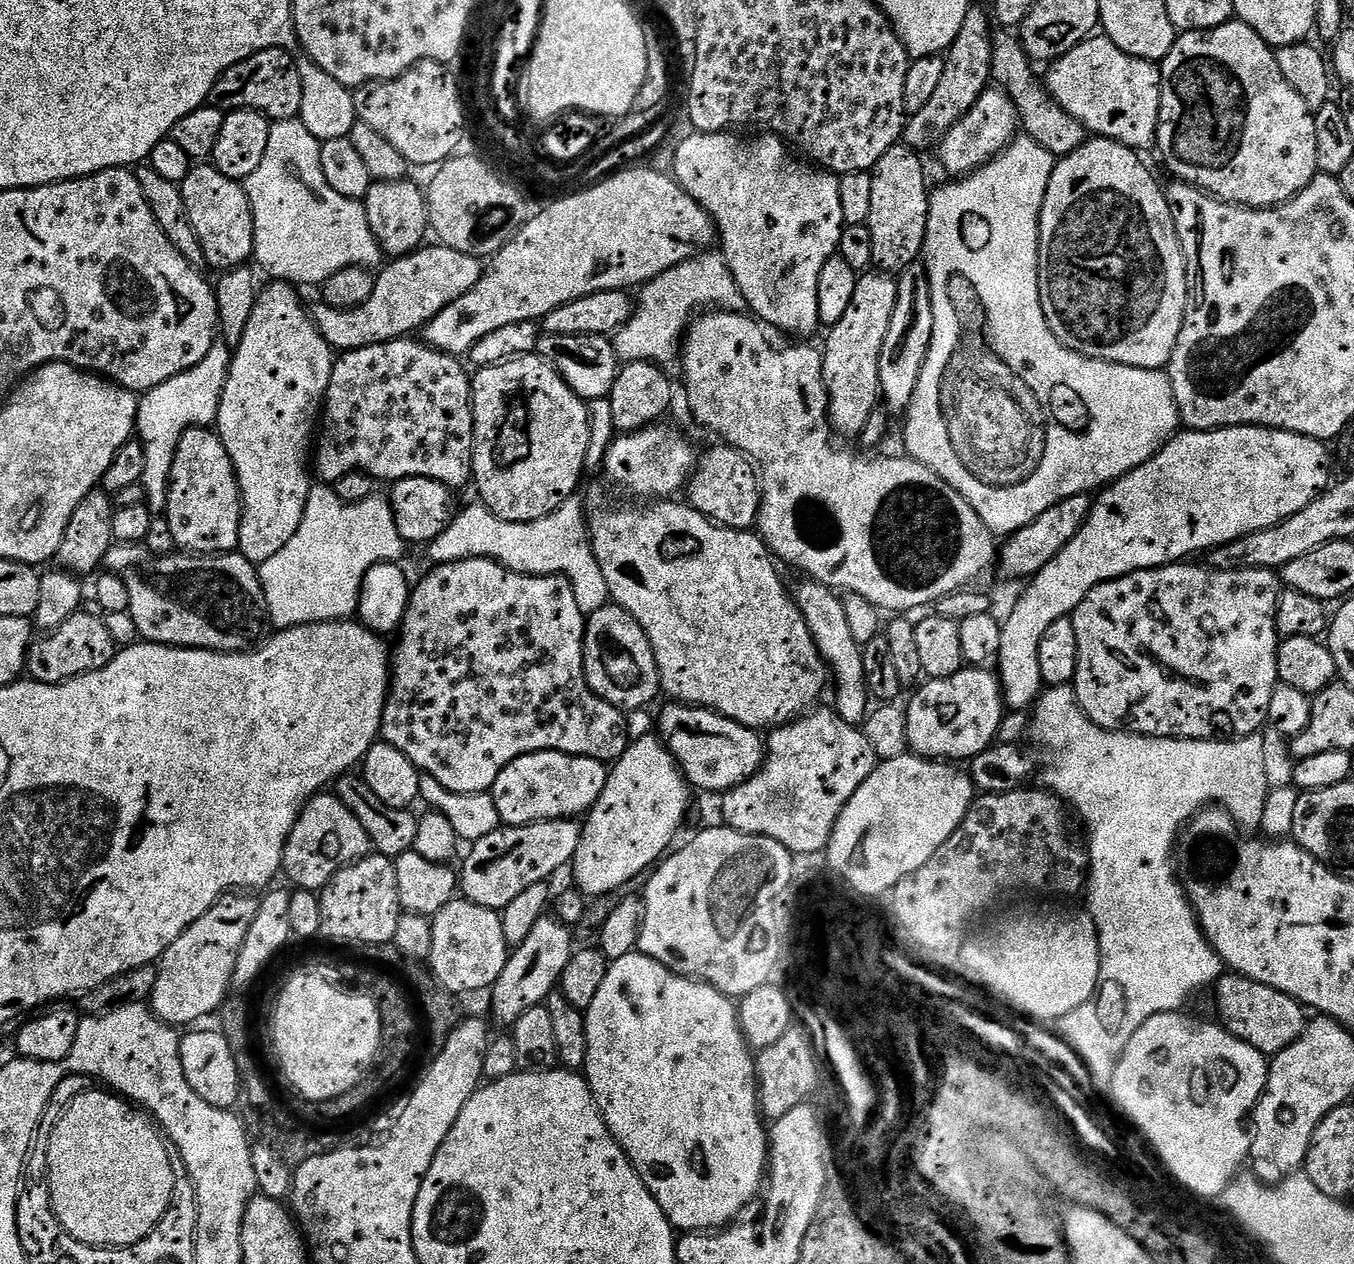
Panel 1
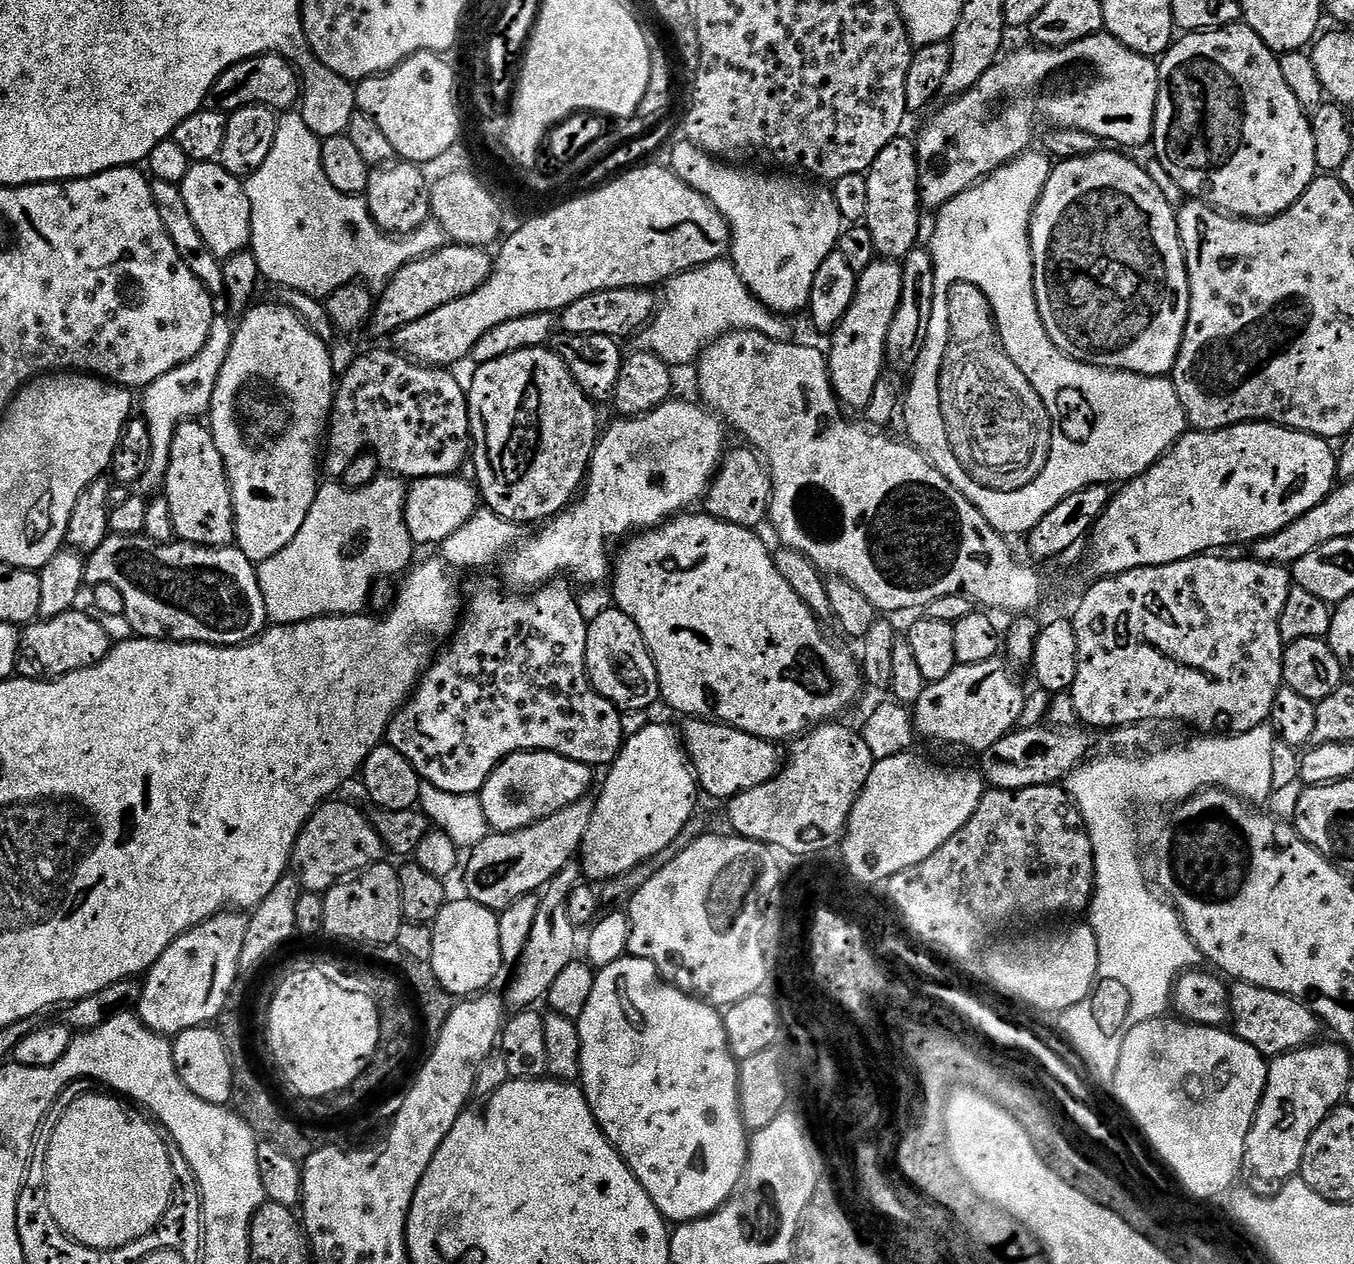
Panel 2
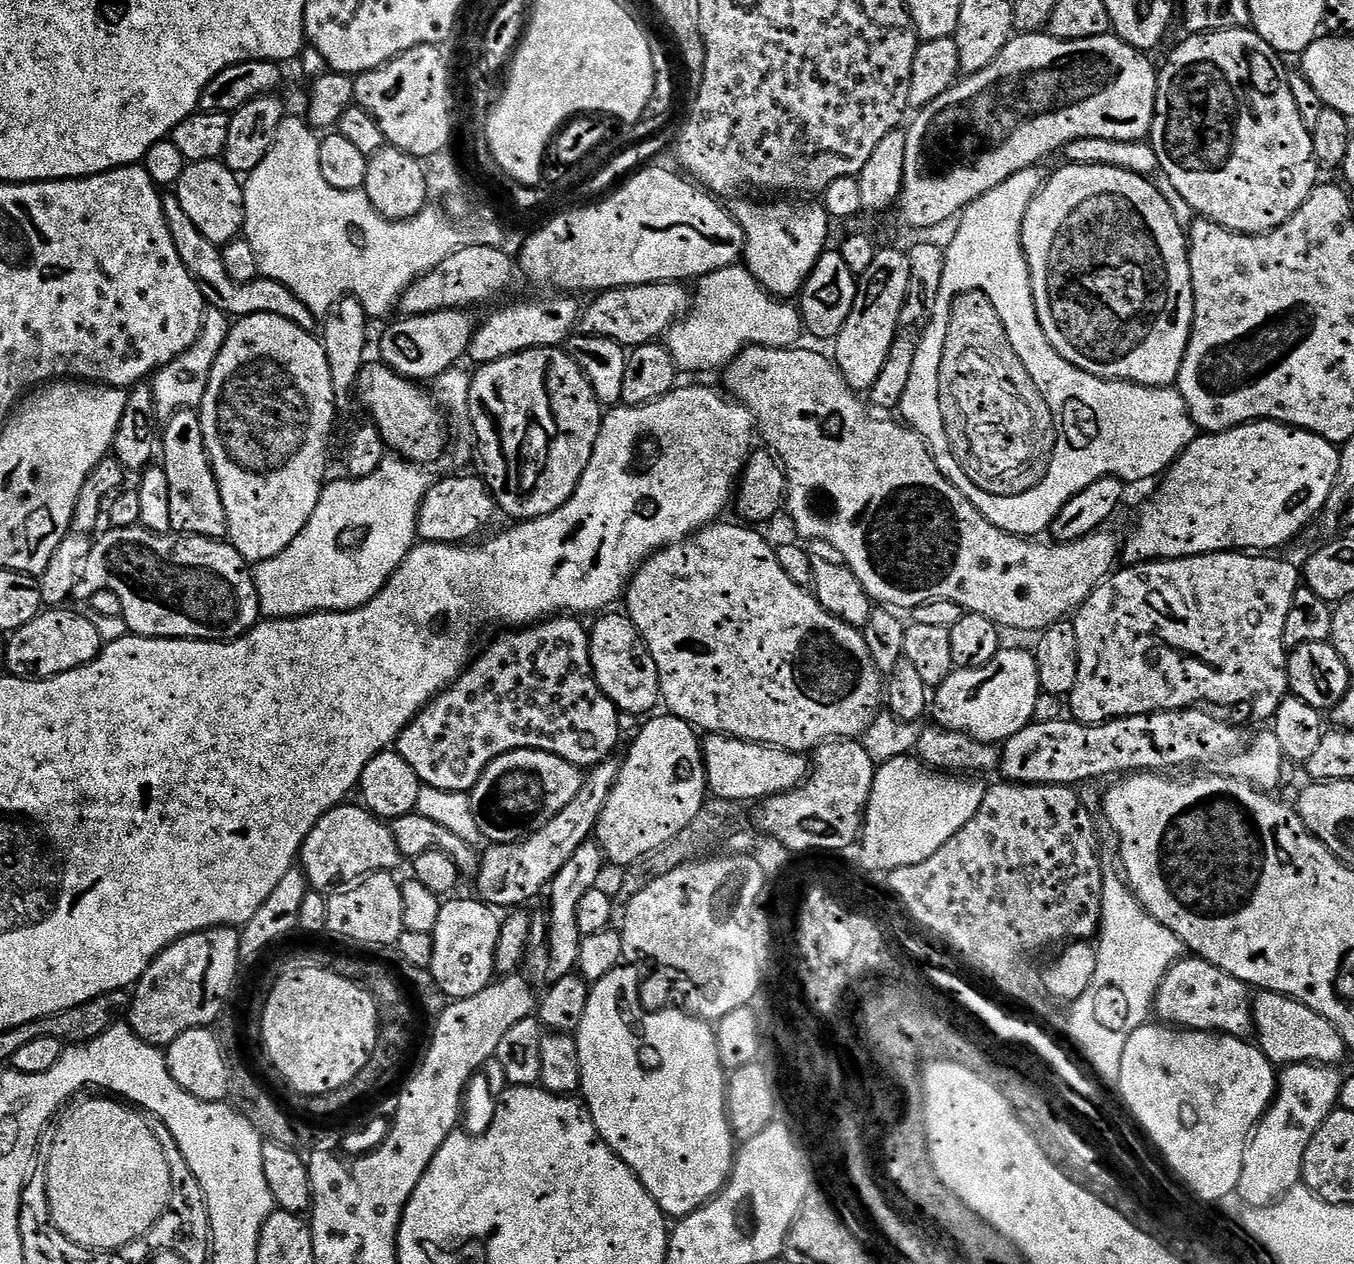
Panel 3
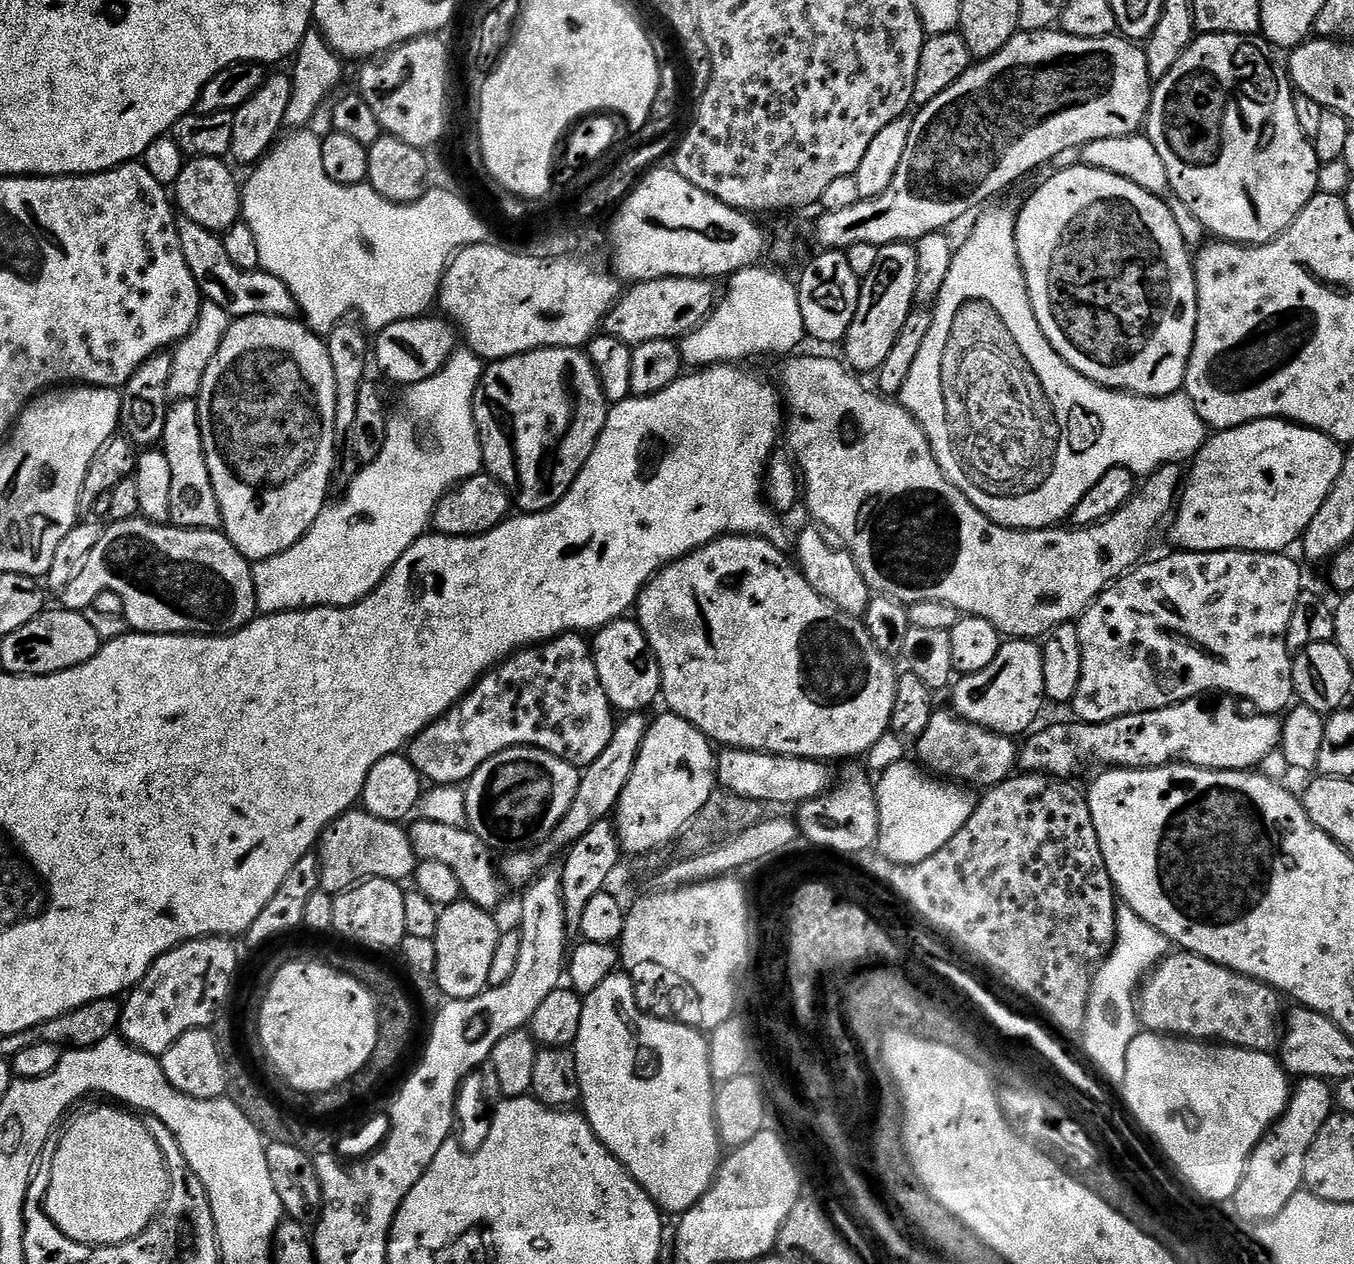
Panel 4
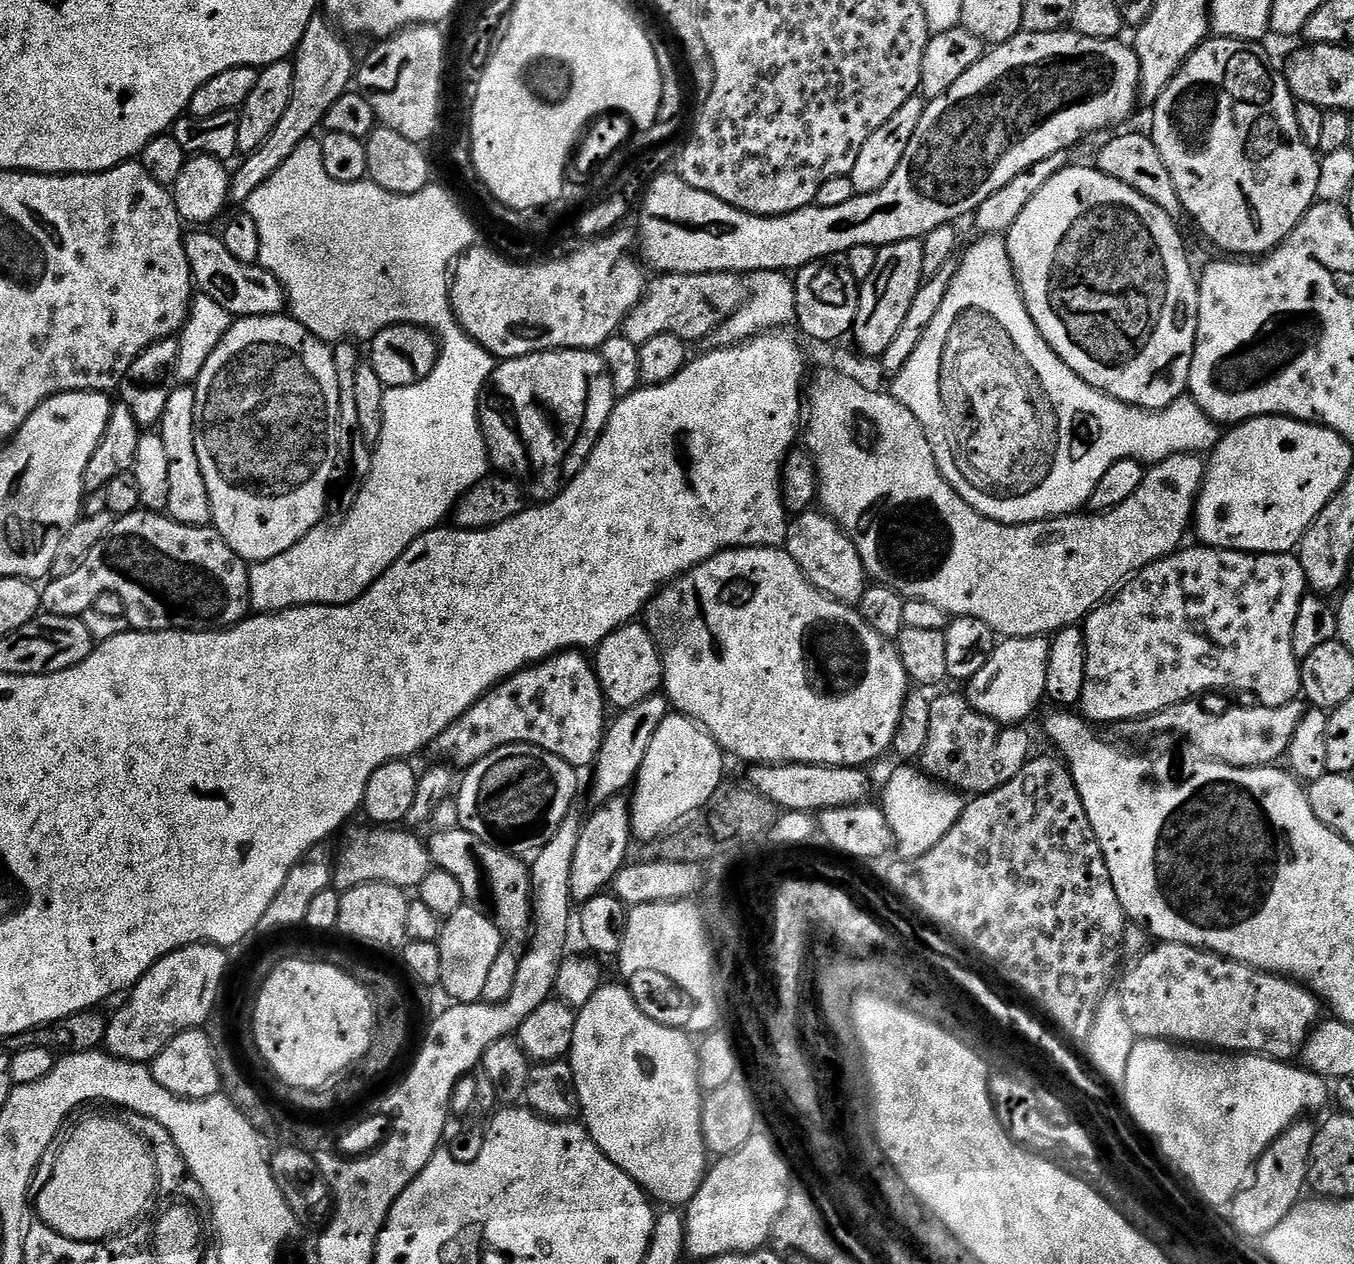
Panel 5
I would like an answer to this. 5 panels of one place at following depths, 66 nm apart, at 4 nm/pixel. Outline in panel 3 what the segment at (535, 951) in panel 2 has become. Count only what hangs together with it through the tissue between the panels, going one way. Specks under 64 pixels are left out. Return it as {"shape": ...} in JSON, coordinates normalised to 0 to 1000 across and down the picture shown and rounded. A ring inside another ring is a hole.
{"shape":[[[439,666],[431,668],[427,669],[427,672],[424,672],[421,682],[418,682],[418,685],[415,685],[415,688],[412,688],[412,691],[404,703],[405,740],[403,741],[403,754],[405,753],[405,773],[408,775],[419,772],[425,766],[427,752],[430,743],[427,736],[427,714],[430,714],[430,707],[433,707],[433,704],[439,703],[444,699],[443,689],[445,687],[448,687],[448,681],[442,668]]]}

